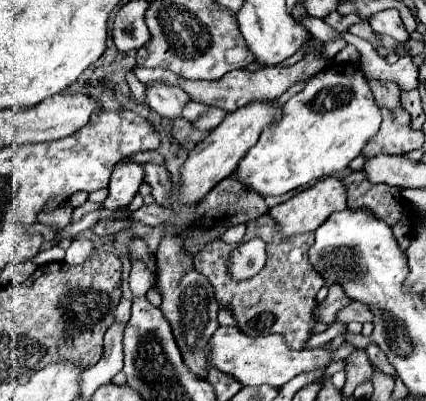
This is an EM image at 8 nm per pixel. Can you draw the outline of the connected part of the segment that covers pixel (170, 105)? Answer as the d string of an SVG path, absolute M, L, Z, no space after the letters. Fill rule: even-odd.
M153 85L153 87L147 87L147 103L161 117L179 119L183 107L189 101L191 99L187 97L187 93L183 89L179 89L179 87L171 87L171 85Z

